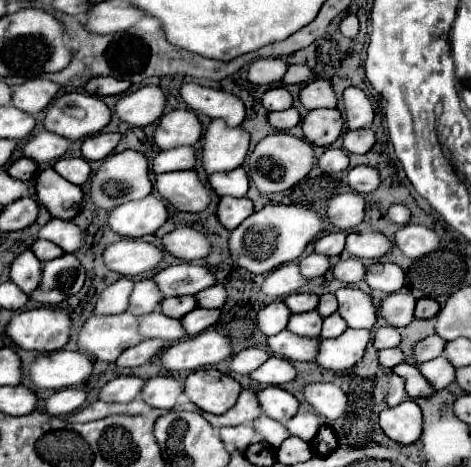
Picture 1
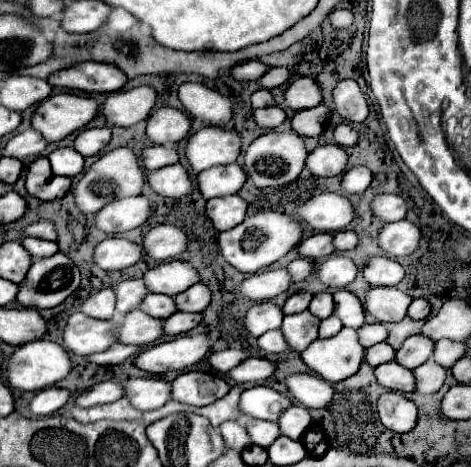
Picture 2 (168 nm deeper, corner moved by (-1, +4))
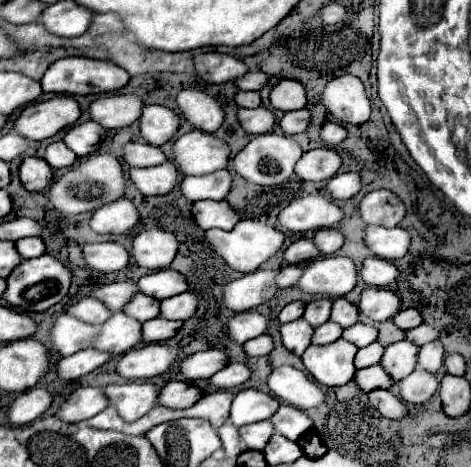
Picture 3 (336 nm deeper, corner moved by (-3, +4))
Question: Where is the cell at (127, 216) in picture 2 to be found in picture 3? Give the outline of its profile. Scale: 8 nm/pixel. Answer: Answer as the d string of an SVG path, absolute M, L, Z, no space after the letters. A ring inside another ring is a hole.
M121 198L117 202L97 208L91 216L91 228L97 234L125 234L137 224L137 220L139 214L133 202Z

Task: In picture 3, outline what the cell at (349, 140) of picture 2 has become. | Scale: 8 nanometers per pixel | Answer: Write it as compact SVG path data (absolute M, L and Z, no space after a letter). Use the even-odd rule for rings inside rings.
M327 122L321 126L319 130L319 136L321 140L327 144L327 146L337 146L345 140L347 136L347 130L341 126L341 124L335 124L335 122Z

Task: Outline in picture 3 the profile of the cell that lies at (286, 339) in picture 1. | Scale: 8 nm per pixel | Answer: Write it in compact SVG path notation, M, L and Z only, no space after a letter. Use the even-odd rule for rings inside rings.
M261 334L249 342L243 344L243 352L247 356L265 356L273 350L273 340L267 336L267 334Z

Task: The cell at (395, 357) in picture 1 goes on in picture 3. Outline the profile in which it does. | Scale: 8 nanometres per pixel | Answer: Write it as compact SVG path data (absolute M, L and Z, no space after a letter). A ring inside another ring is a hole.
M371 342L369 346L361 348L355 356L355 368L367 368L367 366L373 366L373 364L379 364L381 356L383 356L383 346L379 342Z

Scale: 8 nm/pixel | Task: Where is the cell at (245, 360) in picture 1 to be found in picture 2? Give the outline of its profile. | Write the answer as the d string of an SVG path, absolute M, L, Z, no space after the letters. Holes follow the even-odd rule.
M221 350L221 352L213 352L209 356L209 364L215 372L219 374L227 374L229 370L233 370L239 362L243 362L243 358L249 358L249 354L245 350Z

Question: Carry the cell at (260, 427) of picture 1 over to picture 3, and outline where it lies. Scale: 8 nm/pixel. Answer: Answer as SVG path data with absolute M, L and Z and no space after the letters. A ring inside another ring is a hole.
M269 420L247 424L239 428L239 434L241 434L245 450L263 450L273 434L273 424Z

